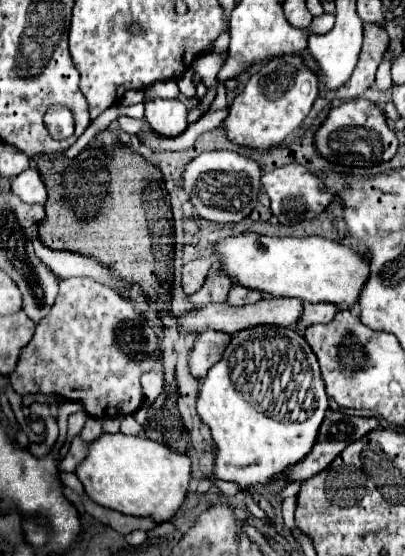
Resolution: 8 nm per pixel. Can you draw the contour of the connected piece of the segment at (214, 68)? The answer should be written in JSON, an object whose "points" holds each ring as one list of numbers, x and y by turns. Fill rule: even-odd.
{"points":[[204,55,200,57,192,71,196,75,200,75,200,81,206,85,206,89,212,89,216,85,216,75,220,71,220,67,224,65,224,57,218,57,218,55]]}

